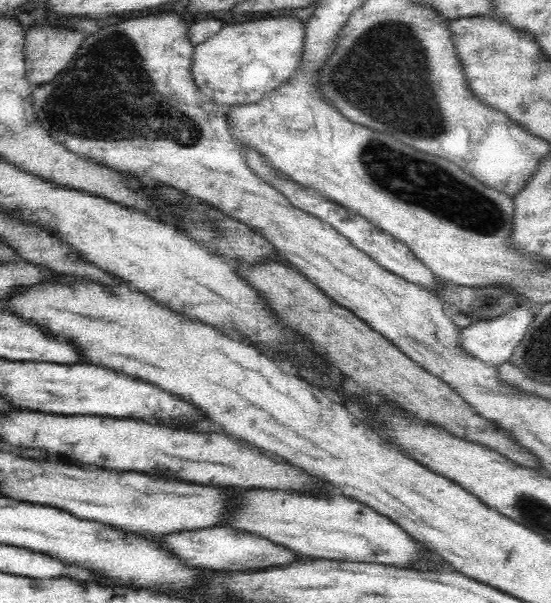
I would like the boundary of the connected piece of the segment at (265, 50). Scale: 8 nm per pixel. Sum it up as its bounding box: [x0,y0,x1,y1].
[191,16,305,109]

